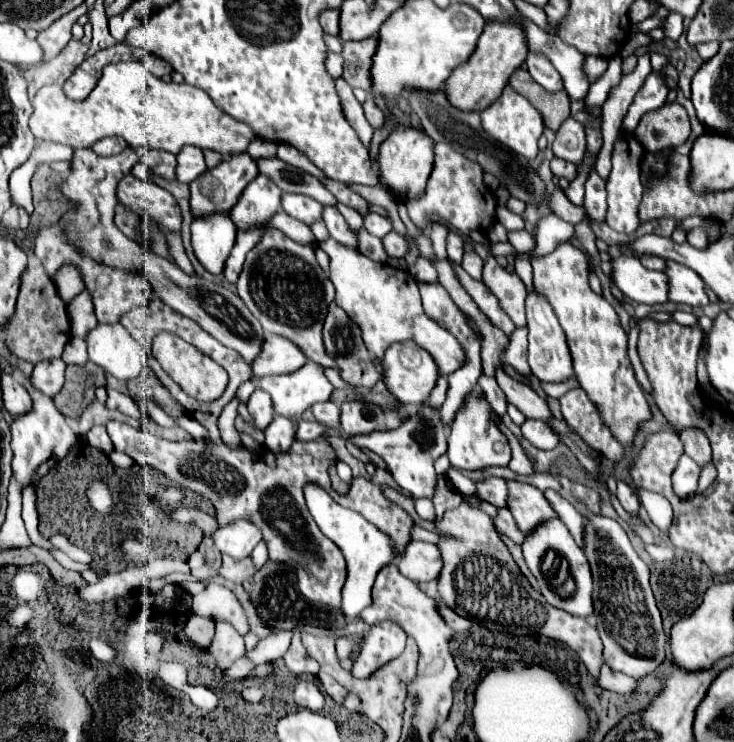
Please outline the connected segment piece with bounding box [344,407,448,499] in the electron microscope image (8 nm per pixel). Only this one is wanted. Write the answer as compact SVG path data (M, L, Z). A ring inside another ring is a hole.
M424 407L416 415L408 417L402 427L394 431L374 431L368 435L354 435L354 437L344 437L352 441L360 449L370 449L376 455L380 455L386 461L386 469L396 481L396 485L418 497L428 497L432 499L434 495L434 485L436 485L436 471L434 471L434 461L446 453L446 439L448 439L448 427L440 421L440 415L436 409Z

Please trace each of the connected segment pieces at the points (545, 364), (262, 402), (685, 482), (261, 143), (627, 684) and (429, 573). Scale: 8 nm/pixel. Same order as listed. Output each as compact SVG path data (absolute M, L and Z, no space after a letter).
M530 291L526 297L526 317L528 317L528 363L532 373L540 381L566 381L568 377L574 375L572 369L572 357L566 345L566 335L544 295Z
M256 389L252 393L252 397L248 399L248 411L252 413L254 417L254 423L258 429L266 429L272 419L274 419L274 411L272 411L272 399L266 391L262 389Z
M682 455L672 475L672 485L676 495L690 497L698 489L698 477L700 477L700 465L692 461L688 455Z
M256 137L250 145L248 145L248 153L254 157L254 159L270 159L270 157L276 157L276 143L272 141L266 141L262 137Z
M602 665L598 685L604 687L606 691L614 691L614 693L626 695L626 697L630 697L630 695L636 693L636 681L634 681L634 679L630 679L630 677L624 675L624 673L612 671L612 669L606 667L606 665Z
M410 541L398 563L398 569L404 577L420 583L436 579L442 571L442 565L444 561L436 545L424 541Z

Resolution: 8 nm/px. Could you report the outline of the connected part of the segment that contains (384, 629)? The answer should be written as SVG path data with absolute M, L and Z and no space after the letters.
M380 621L376 623L364 645L360 651L360 657L352 669L352 673L360 679L372 675L378 667L382 667L384 663L396 659L406 645L406 633L404 629L400 629L398 623L392 621Z

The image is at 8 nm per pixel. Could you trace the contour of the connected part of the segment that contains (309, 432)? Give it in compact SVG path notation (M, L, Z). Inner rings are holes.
M300 421L298 423L296 439L300 439L300 441L314 441L320 435L324 435L324 425L320 425L316 421L314 423L310 423L310 421Z

